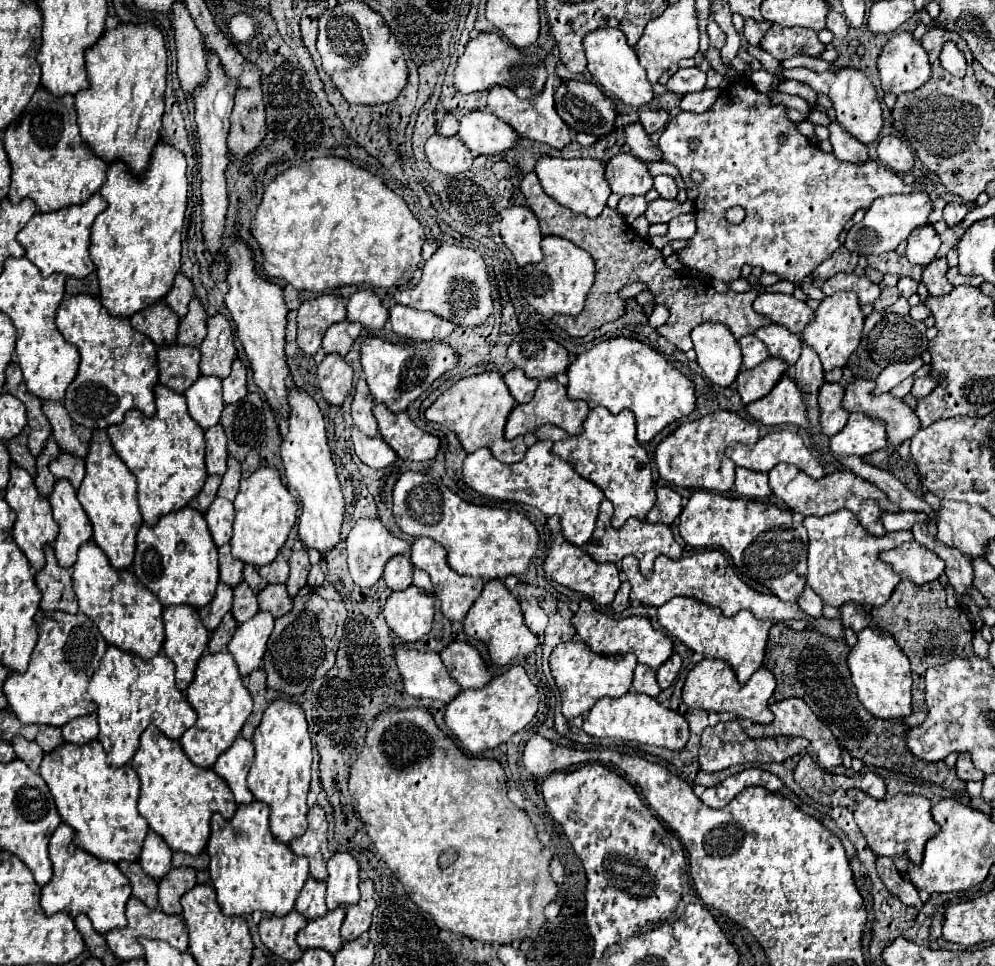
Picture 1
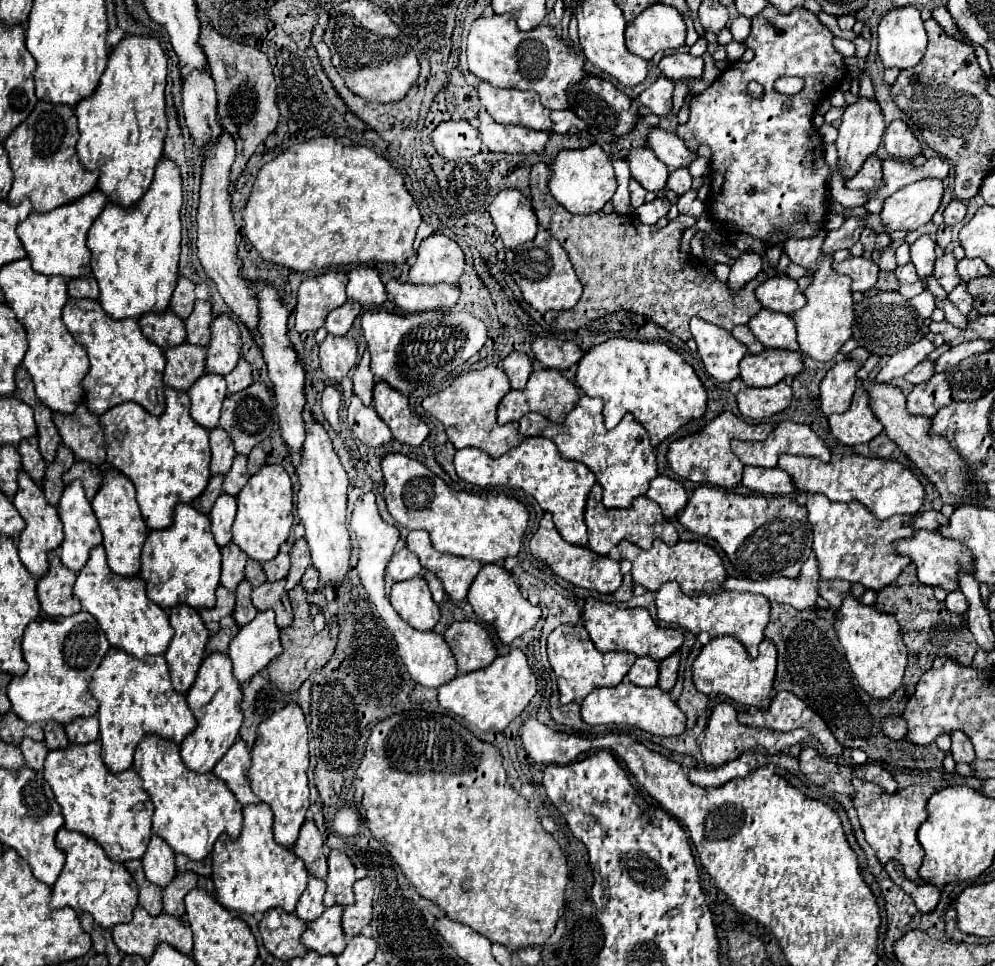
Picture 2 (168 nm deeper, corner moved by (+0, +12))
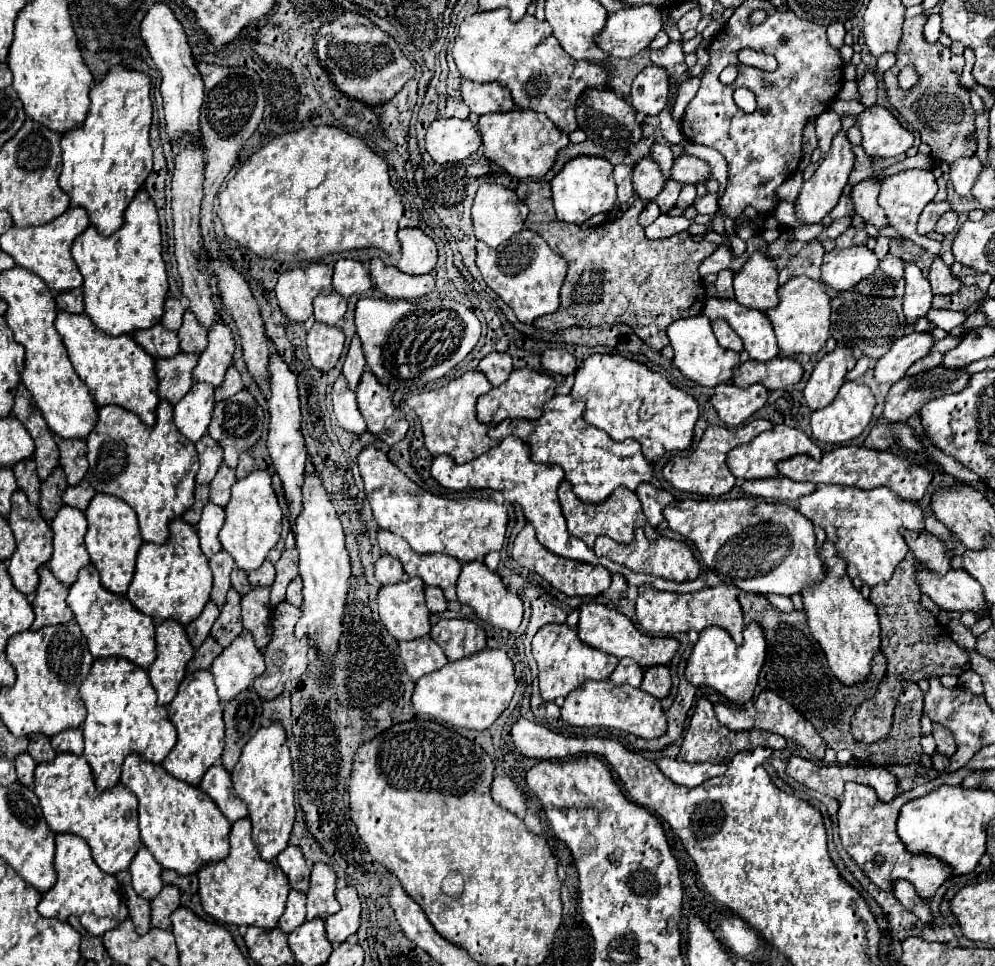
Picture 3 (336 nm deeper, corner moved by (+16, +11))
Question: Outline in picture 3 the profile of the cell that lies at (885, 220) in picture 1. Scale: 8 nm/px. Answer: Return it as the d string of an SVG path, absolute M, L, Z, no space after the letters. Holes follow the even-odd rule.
M908 169L908 171L902 171L902 173L898 173L898 175L892 175L892 177L882 179L880 207L884 209L890 227L894 227L896 231L900 231L902 237L906 237L906 239L913 241L916 245L938 256L941 249L940 242L926 236L916 235L916 223L918 223L920 211L934 199L936 191L938 191L938 185L936 185L936 179L934 179L932 171Z

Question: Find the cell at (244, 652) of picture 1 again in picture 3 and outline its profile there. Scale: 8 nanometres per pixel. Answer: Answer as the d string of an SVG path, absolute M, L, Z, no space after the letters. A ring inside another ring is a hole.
M244 631L218 655L216 663L210 667L220 701L230 701L240 691L248 689L250 683L264 673L264 669L264 653L254 645L252 633Z

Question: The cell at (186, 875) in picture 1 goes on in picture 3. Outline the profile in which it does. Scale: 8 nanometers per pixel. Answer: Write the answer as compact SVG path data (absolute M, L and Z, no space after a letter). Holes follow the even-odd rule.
M164 885L164 889L150 901L152 905L152 927L168 929L170 913L180 905L180 891L174 885Z

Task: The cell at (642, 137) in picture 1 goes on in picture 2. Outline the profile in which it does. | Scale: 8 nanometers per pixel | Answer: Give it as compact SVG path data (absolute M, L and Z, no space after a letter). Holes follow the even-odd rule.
M652 128L648 132L648 148L652 148L656 158L670 168L688 168L690 162L696 160L696 154L688 150L684 140L662 128Z

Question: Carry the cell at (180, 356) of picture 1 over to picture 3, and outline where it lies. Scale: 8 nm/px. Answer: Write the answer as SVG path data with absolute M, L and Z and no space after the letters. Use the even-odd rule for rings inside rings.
M182 351L172 359L156 359L158 397L170 403L178 403L194 383L192 369L196 367L196 361L196 355Z

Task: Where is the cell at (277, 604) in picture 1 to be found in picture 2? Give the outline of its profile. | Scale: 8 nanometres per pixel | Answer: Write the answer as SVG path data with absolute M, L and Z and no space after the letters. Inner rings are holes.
M284 580L280 582L264 582L262 586L252 590L252 604L258 610L268 610L272 608L276 612L276 624L278 628L288 628L292 624L292 606L288 600L288 594L284 590Z

